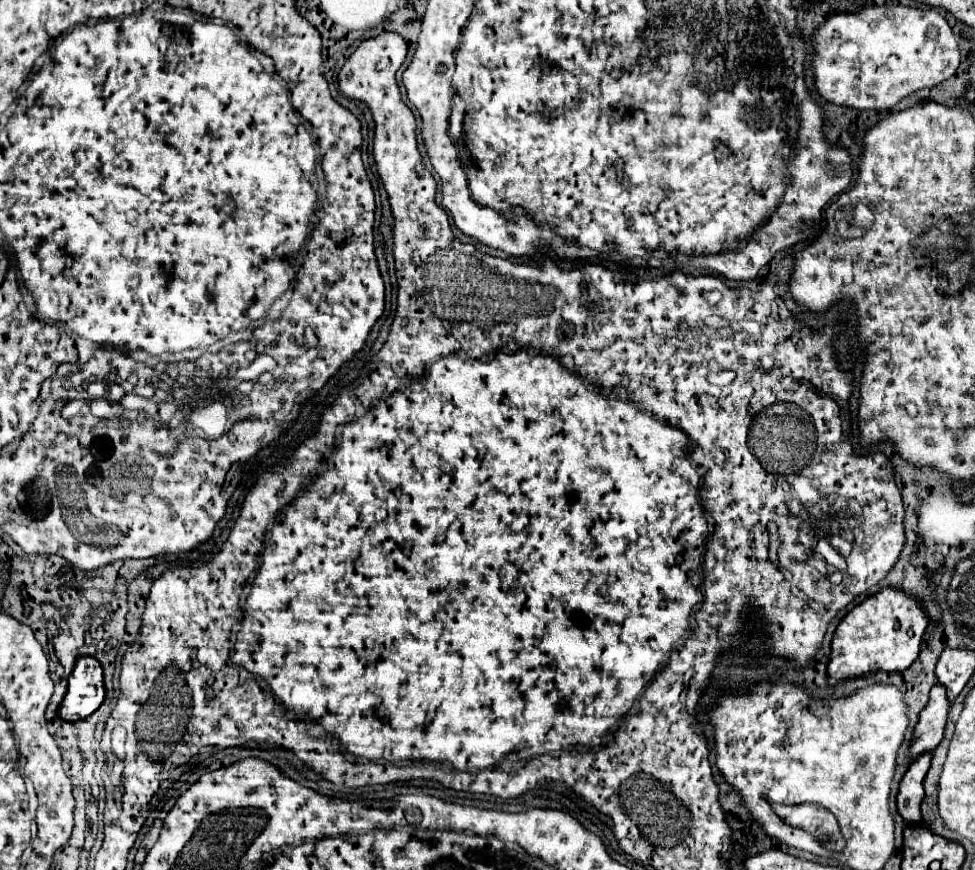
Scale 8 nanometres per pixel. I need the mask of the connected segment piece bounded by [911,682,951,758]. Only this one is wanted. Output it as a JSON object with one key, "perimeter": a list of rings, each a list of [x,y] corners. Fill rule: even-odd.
{"perimeter":[[[939,682],[931,688],[931,698],[923,712],[919,714],[919,722],[913,732],[911,740],[911,758],[917,758],[923,752],[935,750],[935,746],[943,740],[945,720],[951,710],[951,700],[947,698],[947,688],[943,688]]]}

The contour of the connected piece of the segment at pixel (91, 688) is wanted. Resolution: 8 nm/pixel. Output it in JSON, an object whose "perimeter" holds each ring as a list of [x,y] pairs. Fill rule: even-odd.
{"perimeter":[[[93,656],[77,660],[67,694],[59,706],[59,716],[67,722],[77,722],[91,716],[105,700],[105,684],[101,664]]]}

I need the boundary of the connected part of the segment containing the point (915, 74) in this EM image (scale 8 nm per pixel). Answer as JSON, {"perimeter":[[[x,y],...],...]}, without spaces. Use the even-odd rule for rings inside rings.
{"perimeter":[[[877,6],[865,8],[855,14],[837,14],[819,26],[813,36],[813,42],[813,70],[819,94],[833,104],[843,104],[861,110],[891,110],[905,96],[947,80],[955,74],[959,66],[959,48],[947,20],[935,10],[915,6]],[[931,26],[939,30],[935,40],[927,38],[927,30]]]}

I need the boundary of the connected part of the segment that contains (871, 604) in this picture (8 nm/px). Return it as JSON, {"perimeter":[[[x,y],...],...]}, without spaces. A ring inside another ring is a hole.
{"perimeter":[[[887,586],[855,606],[837,626],[831,644],[829,684],[837,684],[847,676],[861,676],[871,670],[905,670],[919,656],[921,638],[927,628],[923,602],[909,592]]]}

